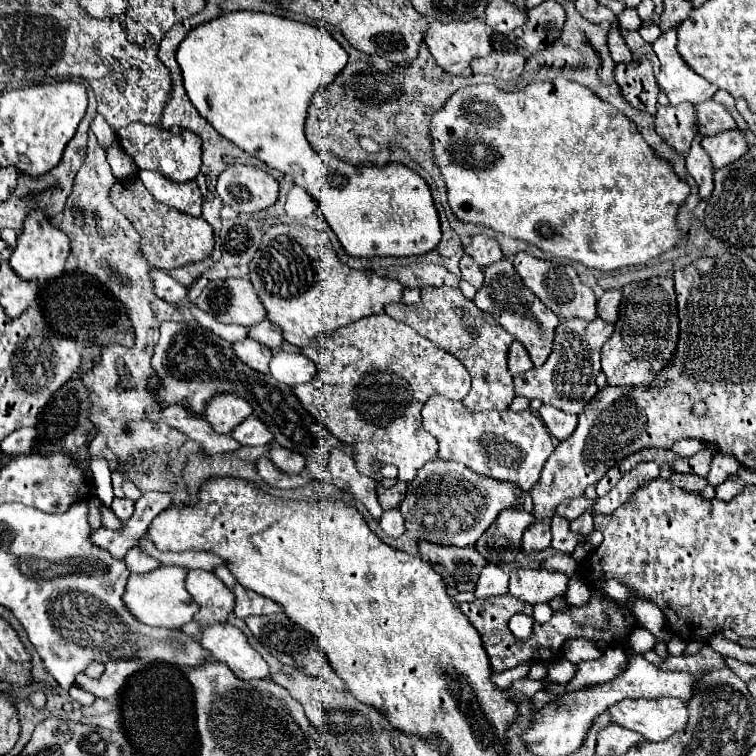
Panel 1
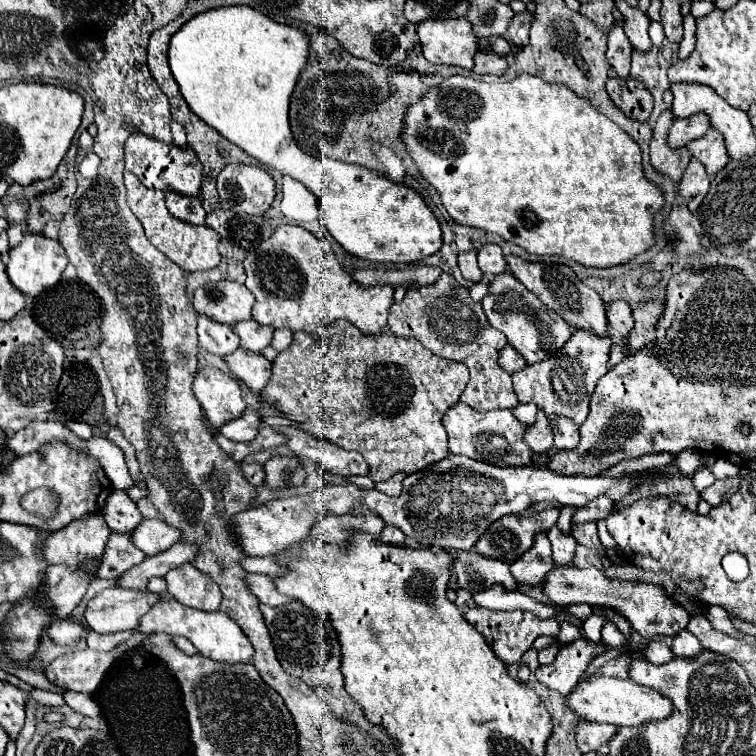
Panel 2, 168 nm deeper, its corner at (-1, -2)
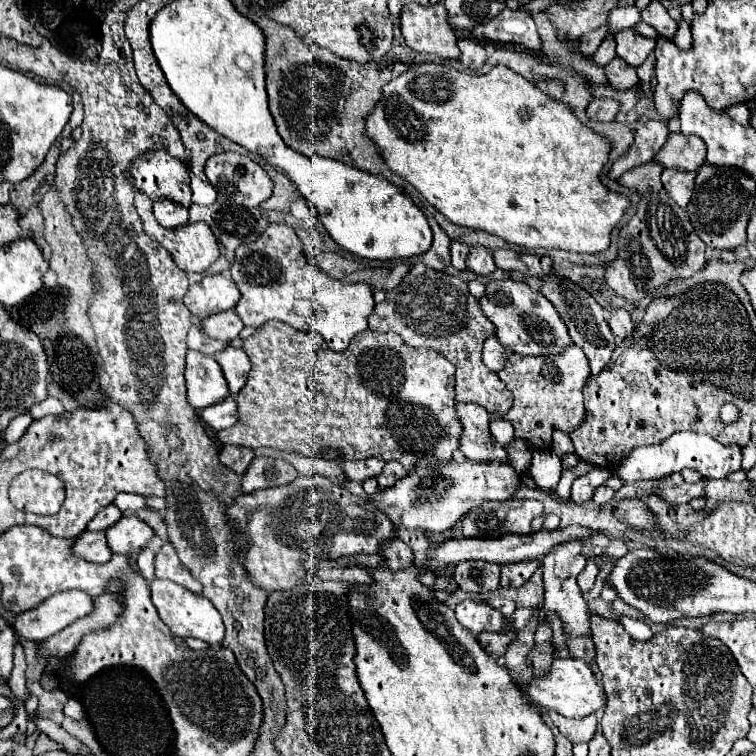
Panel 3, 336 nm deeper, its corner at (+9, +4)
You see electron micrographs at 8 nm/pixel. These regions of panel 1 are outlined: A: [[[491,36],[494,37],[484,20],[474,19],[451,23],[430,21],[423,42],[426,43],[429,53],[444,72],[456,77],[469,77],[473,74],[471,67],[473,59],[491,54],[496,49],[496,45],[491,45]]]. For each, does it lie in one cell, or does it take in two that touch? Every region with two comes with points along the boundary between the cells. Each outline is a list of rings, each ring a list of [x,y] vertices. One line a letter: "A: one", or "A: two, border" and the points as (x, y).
A: one

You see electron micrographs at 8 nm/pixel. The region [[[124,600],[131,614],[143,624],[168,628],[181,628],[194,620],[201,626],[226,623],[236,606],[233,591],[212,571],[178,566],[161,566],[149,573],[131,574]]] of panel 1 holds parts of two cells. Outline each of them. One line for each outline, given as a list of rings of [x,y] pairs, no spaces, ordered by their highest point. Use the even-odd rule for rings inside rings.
[[[161,566],[149,573],[131,574],[124,594],[125,605],[143,624],[155,627],[181,628],[194,621],[200,605],[187,591],[185,580],[188,569],[178,566]]]
[[[188,570],[185,583],[189,594],[200,605],[194,620],[198,621],[201,626],[226,623],[227,618],[232,616],[236,606],[236,597],[233,591],[212,571]]]

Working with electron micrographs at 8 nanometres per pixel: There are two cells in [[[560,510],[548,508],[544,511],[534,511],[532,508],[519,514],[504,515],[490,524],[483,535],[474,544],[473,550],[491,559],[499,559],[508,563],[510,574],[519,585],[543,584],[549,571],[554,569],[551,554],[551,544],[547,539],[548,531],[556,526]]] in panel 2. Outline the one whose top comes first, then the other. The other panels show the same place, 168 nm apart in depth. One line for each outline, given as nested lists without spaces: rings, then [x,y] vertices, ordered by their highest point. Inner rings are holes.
[[[532,508],[519,514],[504,515],[490,524],[483,535],[474,544],[473,550],[491,559],[499,559],[502,563],[512,565],[518,558],[534,545],[536,535],[548,534],[551,528],[556,526],[560,510],[558,508],[548,508],[544,511],[534,511]]]
[[[547,534],[536,535],[530,550],[509,565],[510,574],[519,585],[543,584],[554,566]]]

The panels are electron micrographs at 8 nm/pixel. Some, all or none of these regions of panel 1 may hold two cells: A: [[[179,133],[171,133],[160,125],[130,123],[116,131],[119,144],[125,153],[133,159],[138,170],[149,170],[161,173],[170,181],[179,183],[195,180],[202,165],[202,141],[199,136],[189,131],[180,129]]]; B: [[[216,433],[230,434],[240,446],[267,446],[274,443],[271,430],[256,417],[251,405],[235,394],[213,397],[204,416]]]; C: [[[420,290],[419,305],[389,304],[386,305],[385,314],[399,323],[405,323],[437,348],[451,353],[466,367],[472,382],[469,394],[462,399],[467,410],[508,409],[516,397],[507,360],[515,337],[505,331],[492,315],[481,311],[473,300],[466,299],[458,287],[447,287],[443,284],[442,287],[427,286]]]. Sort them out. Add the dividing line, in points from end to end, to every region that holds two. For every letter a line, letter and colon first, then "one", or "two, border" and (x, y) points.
A: one
B: two, border (253, 414), (248, 416), (230, 434)
C: one

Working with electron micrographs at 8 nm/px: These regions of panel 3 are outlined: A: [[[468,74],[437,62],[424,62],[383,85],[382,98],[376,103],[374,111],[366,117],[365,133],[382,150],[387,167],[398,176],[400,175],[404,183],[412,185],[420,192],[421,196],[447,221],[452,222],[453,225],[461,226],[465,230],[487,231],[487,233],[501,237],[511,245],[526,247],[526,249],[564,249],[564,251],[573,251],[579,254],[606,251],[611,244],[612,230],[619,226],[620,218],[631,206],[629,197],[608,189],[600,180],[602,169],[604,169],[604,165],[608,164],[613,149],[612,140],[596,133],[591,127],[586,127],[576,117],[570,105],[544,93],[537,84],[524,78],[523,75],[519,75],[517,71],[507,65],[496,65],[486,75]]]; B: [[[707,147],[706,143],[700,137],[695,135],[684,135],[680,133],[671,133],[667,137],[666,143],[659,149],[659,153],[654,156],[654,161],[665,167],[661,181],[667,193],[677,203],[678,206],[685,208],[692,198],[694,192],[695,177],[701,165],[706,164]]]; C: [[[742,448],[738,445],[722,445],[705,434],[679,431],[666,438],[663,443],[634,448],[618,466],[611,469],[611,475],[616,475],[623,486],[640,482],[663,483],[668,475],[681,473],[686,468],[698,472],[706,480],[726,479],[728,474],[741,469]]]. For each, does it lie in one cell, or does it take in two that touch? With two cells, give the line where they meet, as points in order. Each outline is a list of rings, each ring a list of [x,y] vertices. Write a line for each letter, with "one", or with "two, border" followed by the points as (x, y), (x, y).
A: one
B: two, border (665, 168), (673, 167), (696, 172)
C: one

